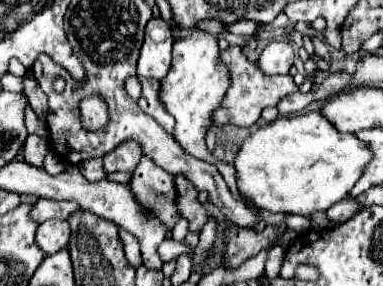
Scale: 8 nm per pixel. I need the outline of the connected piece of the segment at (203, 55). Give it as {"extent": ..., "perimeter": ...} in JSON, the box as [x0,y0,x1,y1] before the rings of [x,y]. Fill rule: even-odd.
{"extent":[161,30,260,214],"perimeter":[[[195,30],[185,40],[177,40],[173,44],[171,70],[161,80],[161,86],[163,86],[161,100],[165,102],[167,110],[175,116],[175,122],[177,122],[173,136],[183,146],[183,150],[193,154],[195,158],[201,158],[201,160],[207,160],[207,162],[215,164],[233,196],[243,201],[253,213],[260,214],[260,210],[253,203],[247,201],[238,191],[235,168],[225,162],[217,162],[217,158],[213,158],[205,148],[205,134],[207,134],[207,130],[211,126],[213,112],[217,108],[221,108],[221,102],[223,102],[223,98],[225,98],[225,94],[227,94],[229,86],[231,86],[229,68],[221,60],[221,50],[219,50],[217,38],[213,34],[209,34],[209,32]]]}

